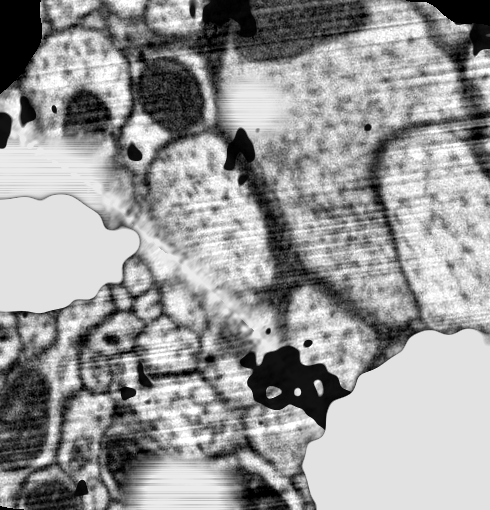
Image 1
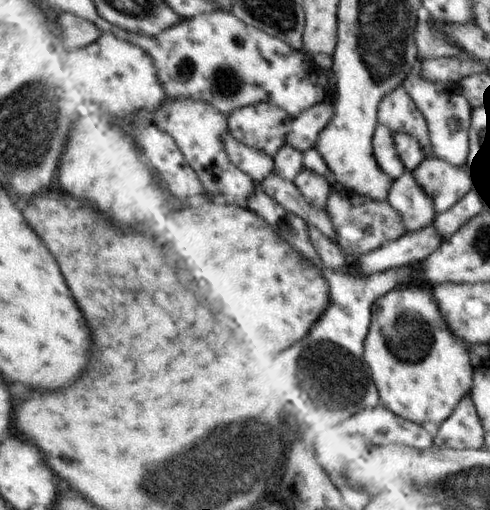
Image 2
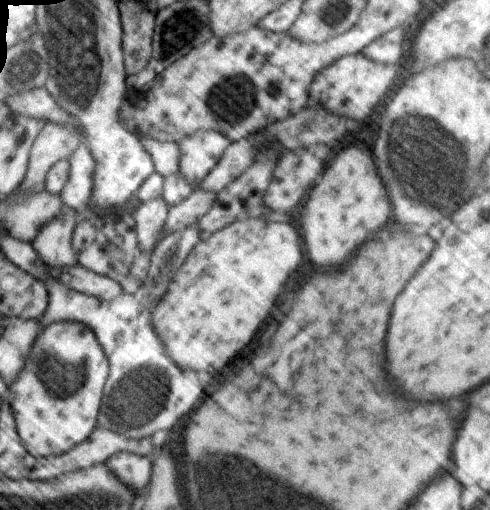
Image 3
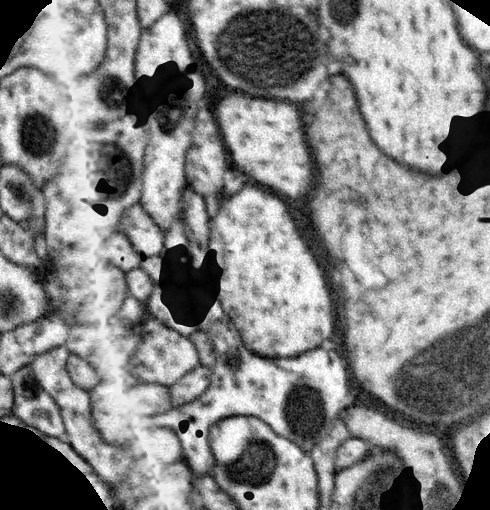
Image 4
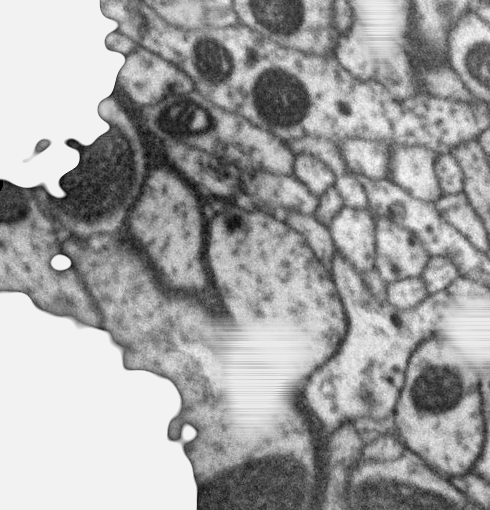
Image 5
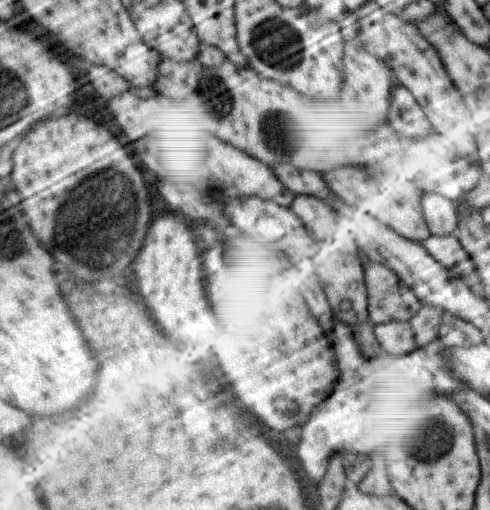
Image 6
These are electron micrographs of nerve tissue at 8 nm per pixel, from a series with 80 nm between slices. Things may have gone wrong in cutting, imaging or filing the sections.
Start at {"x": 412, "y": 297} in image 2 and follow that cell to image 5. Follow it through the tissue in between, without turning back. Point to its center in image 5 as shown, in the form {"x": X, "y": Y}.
{"x": 438, "y": 416}

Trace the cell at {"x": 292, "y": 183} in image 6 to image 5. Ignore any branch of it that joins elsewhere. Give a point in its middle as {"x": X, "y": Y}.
{"x": 327, "y": 151}

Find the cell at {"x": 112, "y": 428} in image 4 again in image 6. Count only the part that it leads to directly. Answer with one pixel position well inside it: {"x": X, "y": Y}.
{"x": 447, "y": 251}

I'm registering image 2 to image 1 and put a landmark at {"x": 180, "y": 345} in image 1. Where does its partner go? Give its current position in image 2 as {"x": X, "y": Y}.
{"x": 250, "y": 129}

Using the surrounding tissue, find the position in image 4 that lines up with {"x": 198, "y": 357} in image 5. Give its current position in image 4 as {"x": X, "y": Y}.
{"x": 368, "y": 242}

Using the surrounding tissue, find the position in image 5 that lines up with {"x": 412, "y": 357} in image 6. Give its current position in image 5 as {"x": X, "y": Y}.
{"x": 416, "y": 314}

